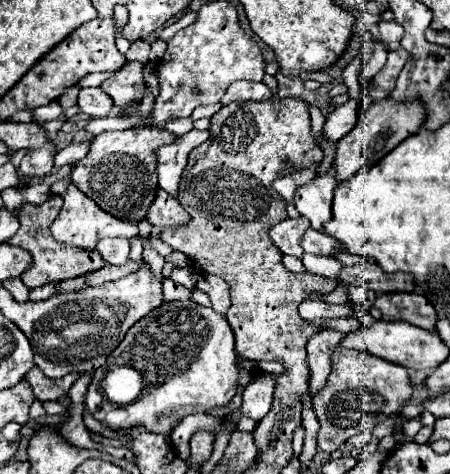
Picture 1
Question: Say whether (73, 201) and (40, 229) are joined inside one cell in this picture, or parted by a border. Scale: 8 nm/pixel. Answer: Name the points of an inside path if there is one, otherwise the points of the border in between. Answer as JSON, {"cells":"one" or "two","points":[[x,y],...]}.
{"cells":"two","points":[[62,197],[62,209],[51,225],[52,236],[59,243],[77,246],[89,251],[96,249]]}

